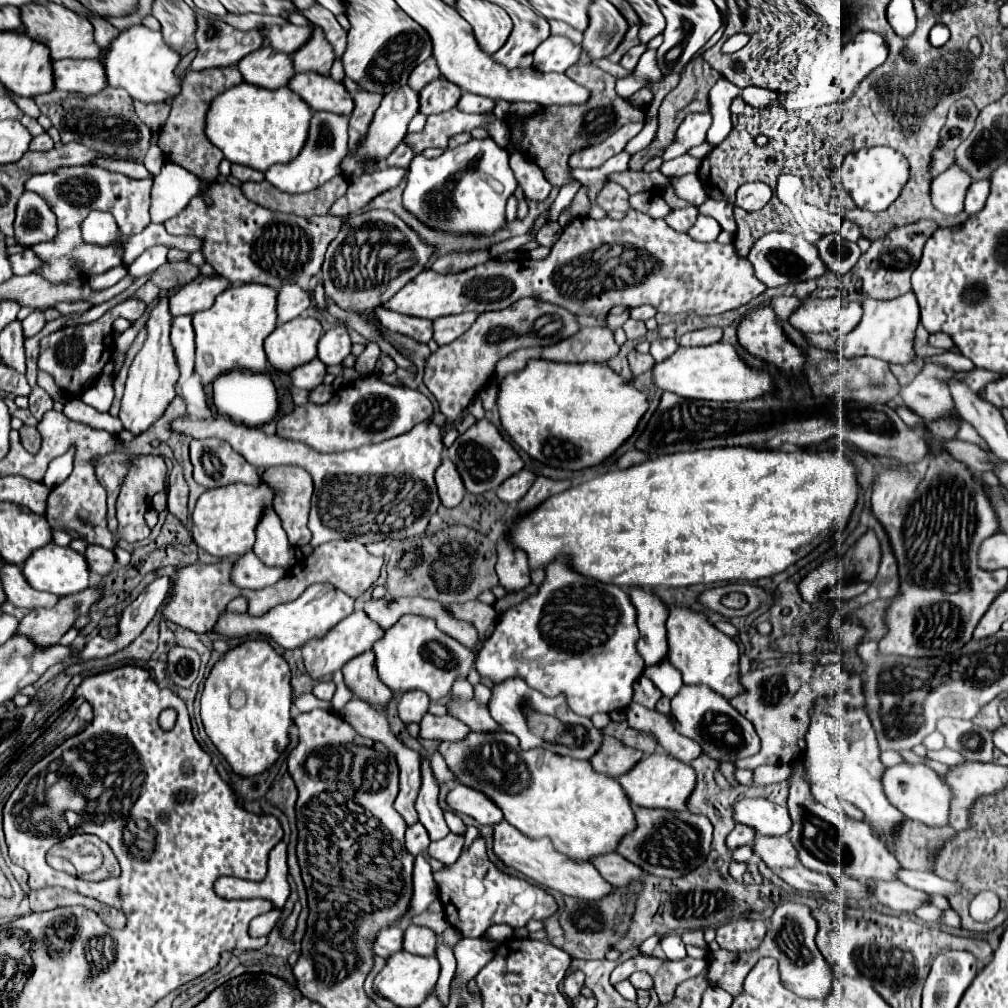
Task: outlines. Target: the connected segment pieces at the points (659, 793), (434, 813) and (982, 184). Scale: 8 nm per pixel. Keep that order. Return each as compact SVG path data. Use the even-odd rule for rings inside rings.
M653 752L649 756L643 756L641 762L637 762L629 772L621 774L617 782L621 784L633 806L685 810L685 802L695 786L695 770L691 770L689 764L679 762L663 752Z
M429 756L421 762L421 778L423 778L423 786L421 786L419 798L415 802L419 822L427 828L431 840L441 840L449 834L449 826L445 824L443 810L437 804L439 786L433 780L433 774L431 774L431 768L429 768Z
M977 180L969 186L967 190L967 198L965 198L965 212L971 216L975 212L979 212L985 206L985 200L989 196L989 180Z

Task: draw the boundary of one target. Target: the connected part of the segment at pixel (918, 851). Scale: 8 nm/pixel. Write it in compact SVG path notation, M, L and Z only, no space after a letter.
M903 820L891 836L887 836L885 846L899 860L903 868L911 870L931 870L931 854L947 838L955 836L949 826L927 826L917 820Z

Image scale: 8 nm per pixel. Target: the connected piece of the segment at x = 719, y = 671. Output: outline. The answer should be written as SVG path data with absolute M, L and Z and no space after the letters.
M671 606L667 618L667 642L671 664L683 674L685 684L705 684L717 694L731 698L741 692L739 684L739 648L733 638L719 632L705 614L685 606Z

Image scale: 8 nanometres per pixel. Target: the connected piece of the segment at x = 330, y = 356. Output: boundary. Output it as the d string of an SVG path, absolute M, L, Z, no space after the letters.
M343 324L325 332L317 344L317 358L327 366L341 364L345 356L349 356L349 352L351 352L351 340Z

